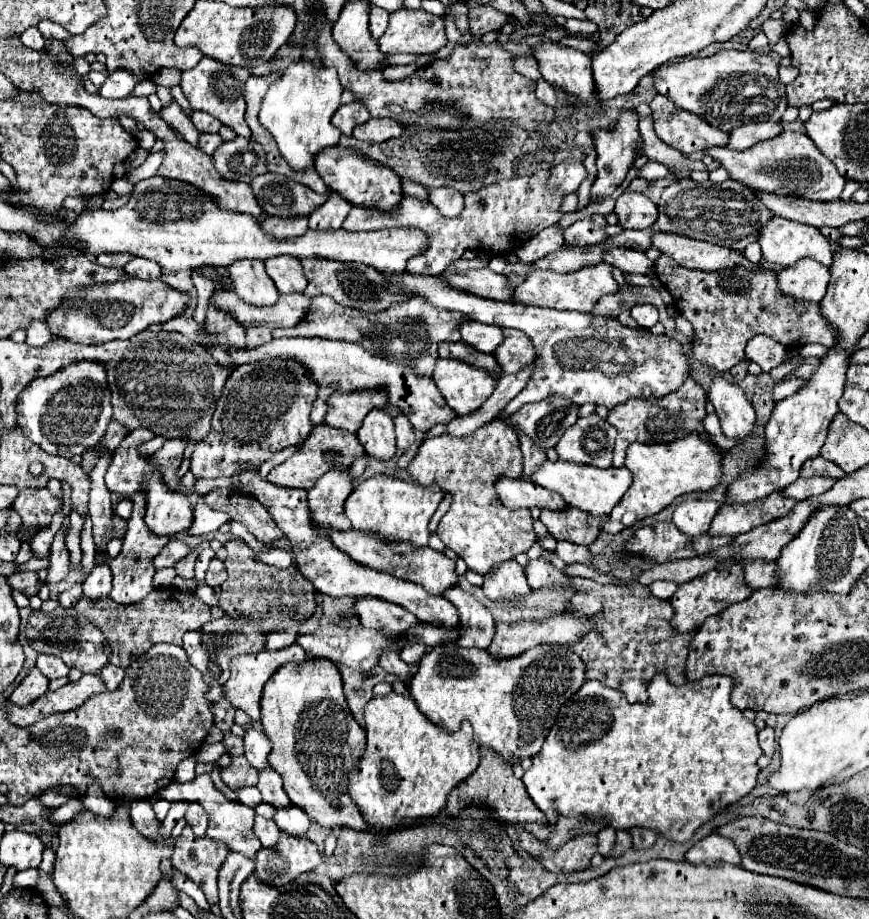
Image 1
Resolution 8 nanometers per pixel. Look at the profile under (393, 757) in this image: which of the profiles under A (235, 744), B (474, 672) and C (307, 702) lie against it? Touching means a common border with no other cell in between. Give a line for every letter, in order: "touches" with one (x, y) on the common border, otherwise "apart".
A: apart
B: touches (443, 728)
C: touches (352, 798)

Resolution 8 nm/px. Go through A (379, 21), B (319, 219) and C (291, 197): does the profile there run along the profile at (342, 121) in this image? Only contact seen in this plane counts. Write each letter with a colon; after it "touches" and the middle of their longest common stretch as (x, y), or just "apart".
A: apart
B: apart
C: apart

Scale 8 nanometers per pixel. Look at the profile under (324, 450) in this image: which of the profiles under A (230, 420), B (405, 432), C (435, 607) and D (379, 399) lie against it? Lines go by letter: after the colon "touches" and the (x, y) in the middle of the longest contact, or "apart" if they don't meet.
A: touches (307, 436)
B: apart
C: touches (286, 487)
D: touches (338, 428)

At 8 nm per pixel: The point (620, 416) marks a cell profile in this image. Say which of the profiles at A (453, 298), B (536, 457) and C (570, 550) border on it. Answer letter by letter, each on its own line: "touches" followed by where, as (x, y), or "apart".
A: touches (651, 396)
B: apart
C: apart

